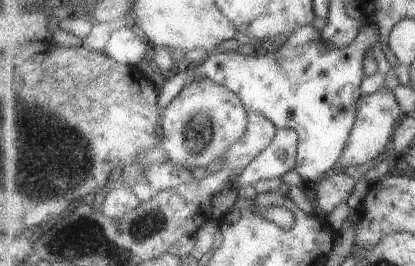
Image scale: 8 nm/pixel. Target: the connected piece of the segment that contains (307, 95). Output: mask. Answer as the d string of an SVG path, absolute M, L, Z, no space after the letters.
M312 23L311 25L299 28L286 42L280 43L281 48L277 48L275 52L269 52L267 56L245 56L245 54L241 54L241 52L219 52L219 54L213 54L213 56L199 68L199 76L211 76L215 82L225 84L227 88L231 88L231 91L235 92L235 94L242 99L247 111L249 110L249 112L251 112L251 110L253 110L256 114L267 117L268 120L271 120L279 129L294 129L300 135L300 148L298 150L298 164L296 170L301 177L304 178L305 182L310 182L311 185L313 185L321 181L327 174L333 173L333 170L335 170L333 166L335 166L335 164L338 166L343 150L349 145L349 134L352 134L358 116L358 103L363 97L363 94L361 94L361 86L363 86L363 82L365 82L366 61L367 58L375 52L378 42L381 42L380 31L374 24L363 27L357 39L347 47L339 47L326 40L322 23Z

